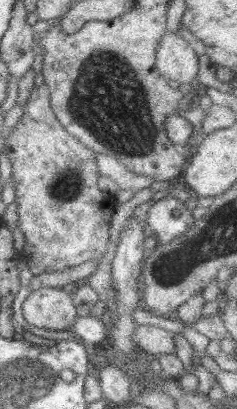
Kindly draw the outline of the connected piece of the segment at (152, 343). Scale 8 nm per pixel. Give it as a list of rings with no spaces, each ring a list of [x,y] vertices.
[[[138,326],[133,333],[133,341],[137,343],[139,349],[144,349],[151,357],[160,354],[175,354],[174,333],[170,330],[153,327]]]

